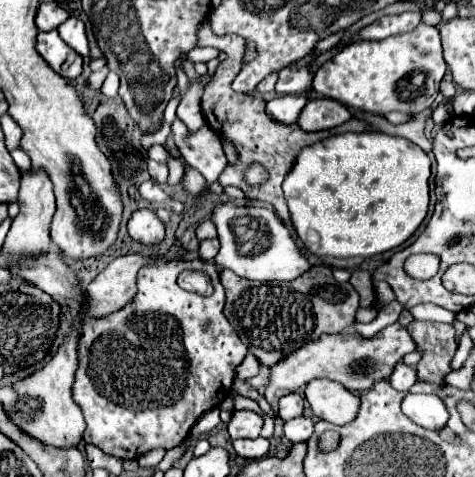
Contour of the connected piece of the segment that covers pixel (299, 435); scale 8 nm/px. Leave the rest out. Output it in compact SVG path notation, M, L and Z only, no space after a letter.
M299 415L299 417L291 419L291 421L287 421L283 429L285 429L285 437L289 441L299 443L299 441L305 441L305 439L311 437L311 433L313 433L313 421L309 417Z

